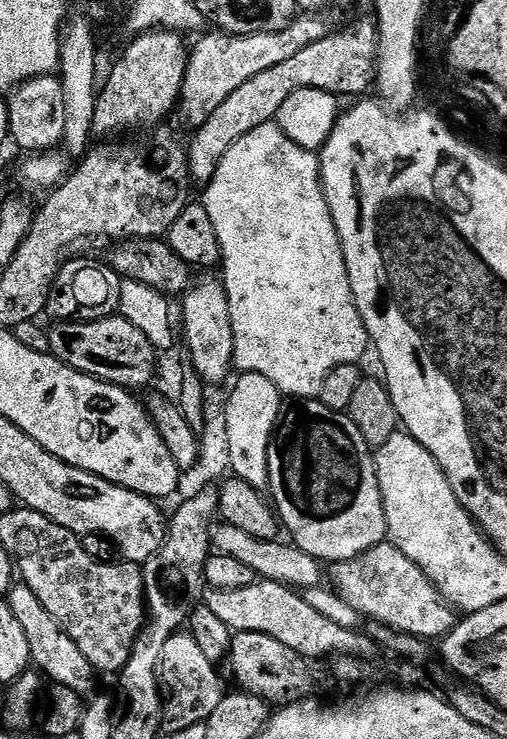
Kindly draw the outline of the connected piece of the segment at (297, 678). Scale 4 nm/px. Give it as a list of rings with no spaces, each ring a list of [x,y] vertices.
[[[235,633],[226,660],[229,665],[232,663],[232,676],[240,683],[237,685],[243,691],[262,698],[270,706],[295,704],[312,684],[312,676],[308,673],[309,661],[290,650],[290,646],[282,646],[282,642],[270,638],[270,634]]]

